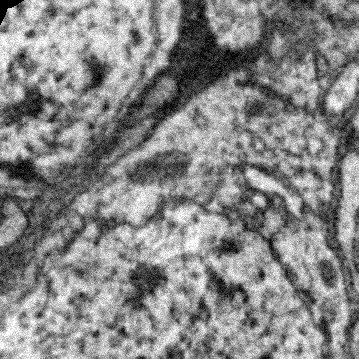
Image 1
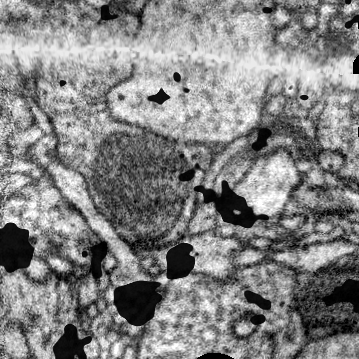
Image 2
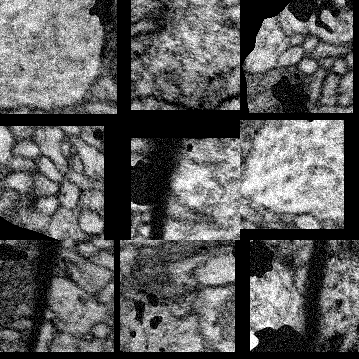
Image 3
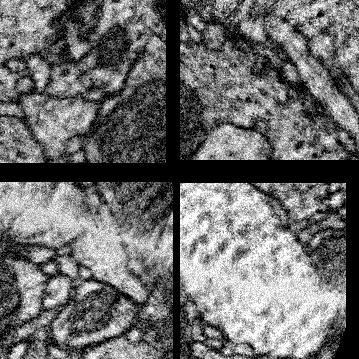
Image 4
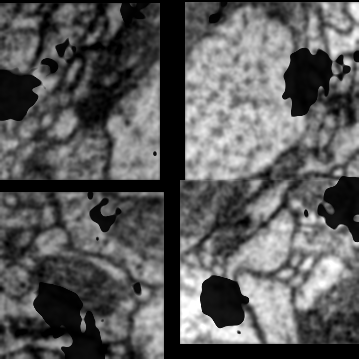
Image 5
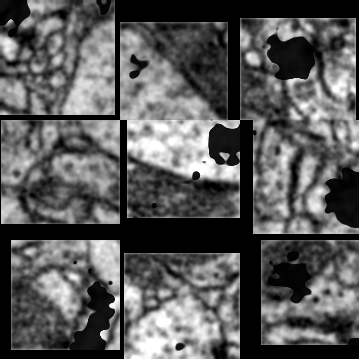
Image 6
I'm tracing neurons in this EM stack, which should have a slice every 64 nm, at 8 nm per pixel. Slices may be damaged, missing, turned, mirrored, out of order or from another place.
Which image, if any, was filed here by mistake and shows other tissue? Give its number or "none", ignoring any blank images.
1

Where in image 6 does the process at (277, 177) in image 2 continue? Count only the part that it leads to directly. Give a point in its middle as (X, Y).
(115, 265)

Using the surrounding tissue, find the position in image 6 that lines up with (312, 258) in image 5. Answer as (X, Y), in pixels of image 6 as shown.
(62, 265)

